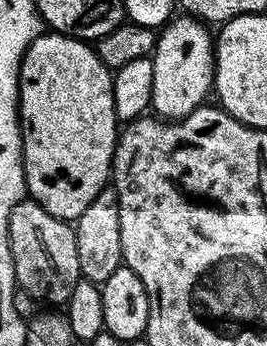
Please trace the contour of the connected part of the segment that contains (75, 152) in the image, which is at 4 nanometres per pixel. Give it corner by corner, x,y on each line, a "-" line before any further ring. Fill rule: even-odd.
44,32
31,44
31,48
26,49
23,53
23,62
19,68
19,123
25,127
23,130
23,171
27,180
27,192
30,200
45,207
45,211
49,211
49,215
59,217
68,223
74,222
93,203
93,199
105,188
111,176
111,160
115,154
117,140
117,118
113,107
113,87
111,86
112,76
112,70
105,67
98,52
88,42
77,37
68,37
65,33

